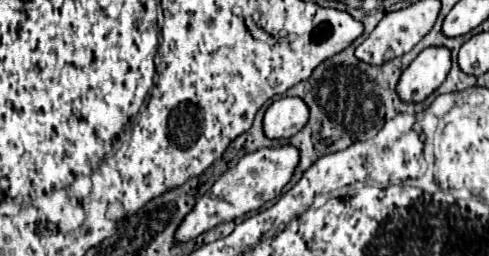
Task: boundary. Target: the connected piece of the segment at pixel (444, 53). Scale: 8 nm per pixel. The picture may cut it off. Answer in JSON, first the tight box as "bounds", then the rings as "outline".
{"bounds":[396,47,450,103],"outline":[[[428,47],[402,71],[396,93],[404,103],[422,103],[442,85],[448,71],[450,51],[446,47]]]}

